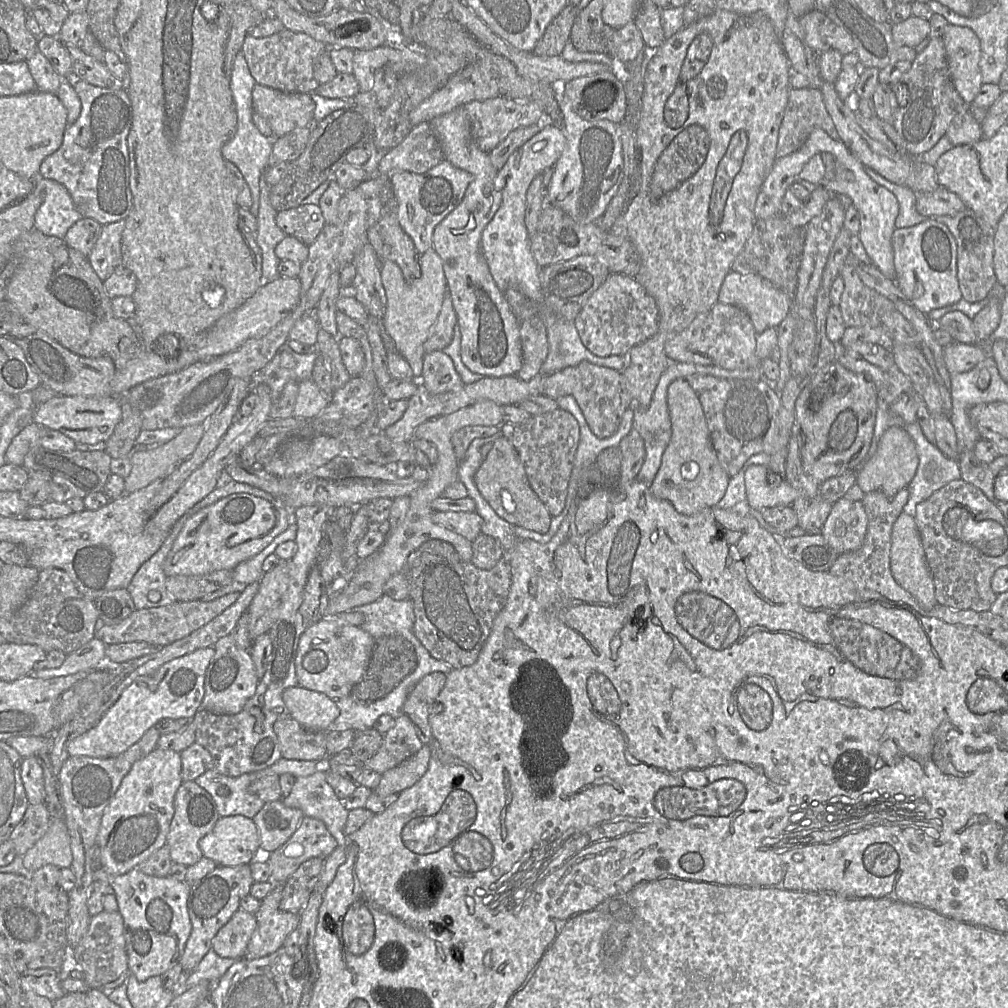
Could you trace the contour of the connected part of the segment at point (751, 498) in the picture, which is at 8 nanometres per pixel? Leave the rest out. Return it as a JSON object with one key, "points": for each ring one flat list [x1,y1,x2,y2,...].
{"points":[[752,465,745,472,745,491,746,491,746,503,750,508,763,511,764,509,772,508,778,505,791,505,793,501,799,497,804,497,797,489,795,489,784,478,777,486,771,486,768,483,769,469,766,465]]}

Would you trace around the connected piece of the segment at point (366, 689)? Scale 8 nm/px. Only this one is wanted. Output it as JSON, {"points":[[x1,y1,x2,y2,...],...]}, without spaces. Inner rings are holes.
{"points":[[400,635,375,639,368,669,364,677,353,687,350,696,358,703,372,703,387,696,418,666,414,646]]}

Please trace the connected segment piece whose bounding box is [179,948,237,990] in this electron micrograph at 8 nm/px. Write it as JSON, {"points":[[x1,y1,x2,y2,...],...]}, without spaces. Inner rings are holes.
{"points":[[211,948,194,971,182,971,179,986,185,985,188,990,201,981,215,983,236,961,237,959,220,957]]}

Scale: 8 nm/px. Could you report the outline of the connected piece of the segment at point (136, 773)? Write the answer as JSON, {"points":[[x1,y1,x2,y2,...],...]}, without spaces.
{"points":[[155,748,132,766,105,809,97,835,101,867,108,874,131,871,167,843,174,798,182,783,181,755,173,750]]}

